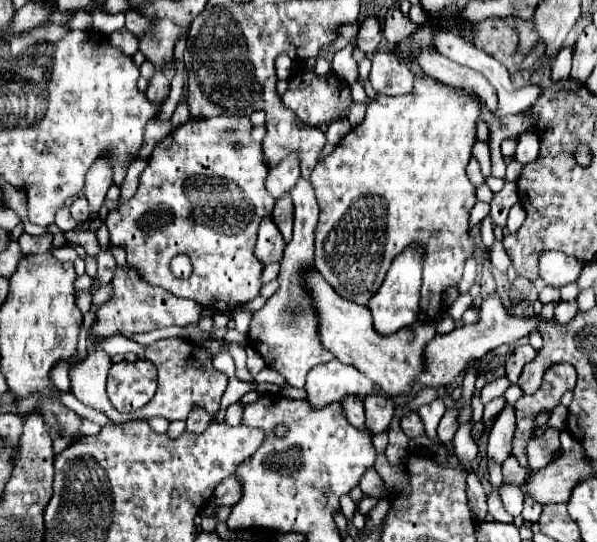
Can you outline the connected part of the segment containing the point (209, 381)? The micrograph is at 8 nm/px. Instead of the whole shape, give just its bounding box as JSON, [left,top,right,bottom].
[135,337,229,421]

